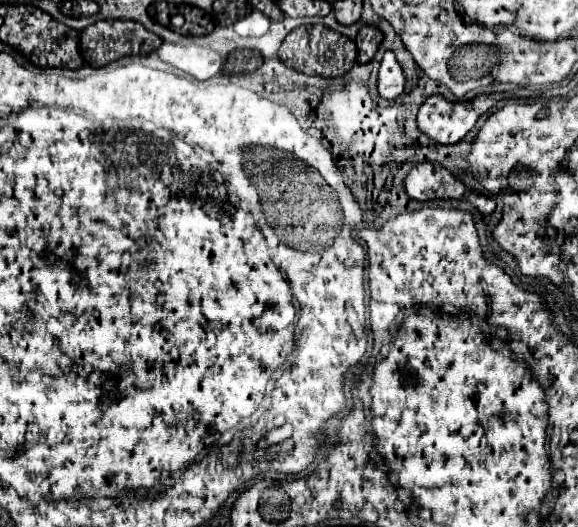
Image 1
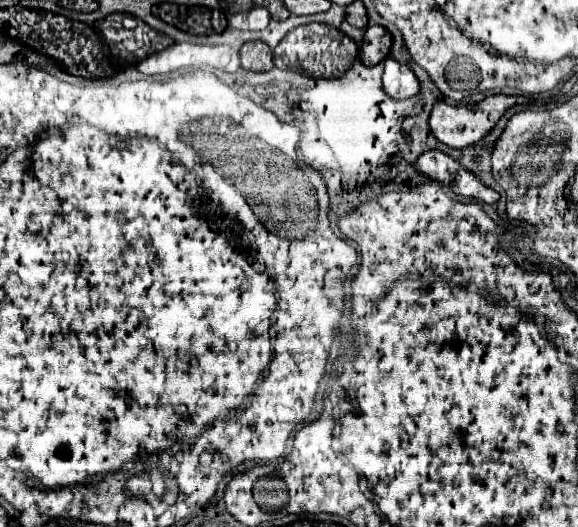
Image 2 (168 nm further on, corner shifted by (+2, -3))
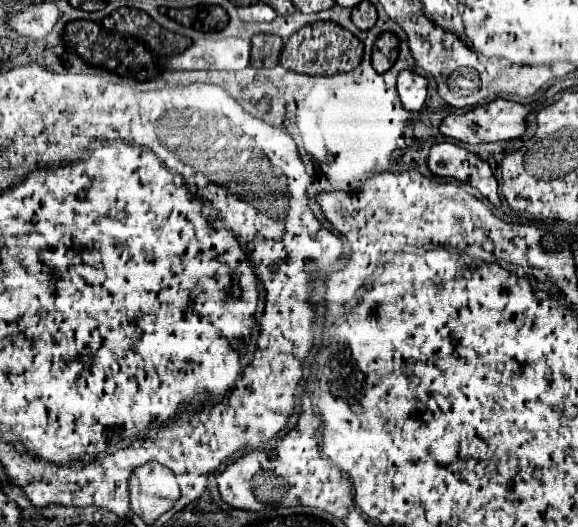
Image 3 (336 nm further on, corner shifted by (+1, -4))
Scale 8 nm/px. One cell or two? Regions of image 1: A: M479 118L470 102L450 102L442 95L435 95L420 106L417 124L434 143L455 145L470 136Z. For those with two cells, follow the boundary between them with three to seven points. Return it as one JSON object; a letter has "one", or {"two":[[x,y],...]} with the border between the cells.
{"A":"one"}

